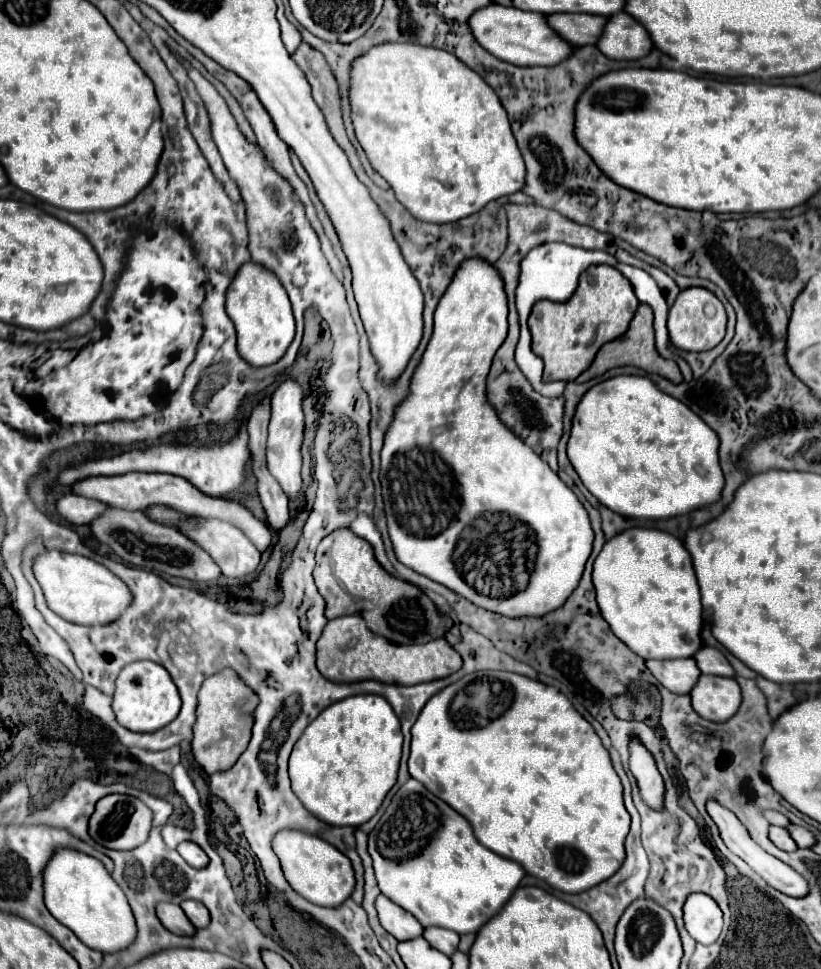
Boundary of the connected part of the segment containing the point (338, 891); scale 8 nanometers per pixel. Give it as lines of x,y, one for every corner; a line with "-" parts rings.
283,829
273,837
273,851
281,861
287,883
307,901
321,907
335,907
353,893
355,877
349,857
345,857
339,849
319,839
317,835
305,833
301,829

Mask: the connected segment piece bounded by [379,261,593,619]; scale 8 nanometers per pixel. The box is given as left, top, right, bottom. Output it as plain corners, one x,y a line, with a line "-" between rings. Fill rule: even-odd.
465,261
459,273
455,273
455,281
447,287
447,293
441,297
437,311
435,311
435,327
433,335
425,347
425,353
421,357
421,363
417,365
411,383
409,383
409,395
395,407
393,421
385,433
383,447
381,447
381,495
385,501
385,515
387,515
387,529
389,539
393,543
395,557
403,561
405,567
413,569
415,573
421,573
429,577
431,581
437,581
457,593
459,597
471,601
477,607
483,607
491,613
499,613
511,619
519,617
543,617
555,609
559,609
567,597
575,591
579,585
583,567
591,555
593,545
593,529
589,525
587,511
575,497
575,493
559,479
557,473
549,469
549,465
533,453
531,447
527,447
499,417
493,405
487,399
485,381
491,369
491,361
499,345
507,337
507,297
503,293
503,283
499,281
499,273
495,273
493,265
487,265
487,261
-
533,547
537,547
537,559
533,569

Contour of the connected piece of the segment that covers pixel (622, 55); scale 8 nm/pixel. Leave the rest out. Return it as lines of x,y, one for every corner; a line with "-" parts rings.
623,11
609,17
595,45
605,57
627,61
641,59
653,49
653,43
645,27
641,27
641,23
637,23
631,15

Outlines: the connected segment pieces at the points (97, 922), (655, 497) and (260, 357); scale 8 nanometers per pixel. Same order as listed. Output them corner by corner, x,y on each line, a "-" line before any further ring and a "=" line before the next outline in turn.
59,847
53,851
53,857
43,869
43,887
45,887
45,905
49,913
59,923
69,927
87,947
99,949
101,953
111,953
111,951
115,953
119,949
125,949
131,943
131,937
135,937
135,919
131,907
127,905
127,897
99,859
71,847
=
617,375
617,377
605,379
597,385
593,385
581,397
581,401
575,407
573,427
571,427
571,435
567,441
567,457
573,465
573,469
577,471
577,475
581,477
583,485
589,489
589,493
593,493
599,499
601,505
609,507
611,511
615,511
623,517
631,517
631,519
667,519
667,517
683,515
683,513
689,513
693,509
699,509
701,505
717,501
719,489
723,489
723,473
719,473
719,437
715,437
715,431
705,421
701,421
699,415
695,415
691,409
687,409
687,405
683,405
675,397
663,393
647,377
639,377
639,375
=
255,263
243,265
229,285
227,315
237,329
237,353
257,369
279,361
295,337
295,319
283,285
279,285
275,273
267,273
267,269

